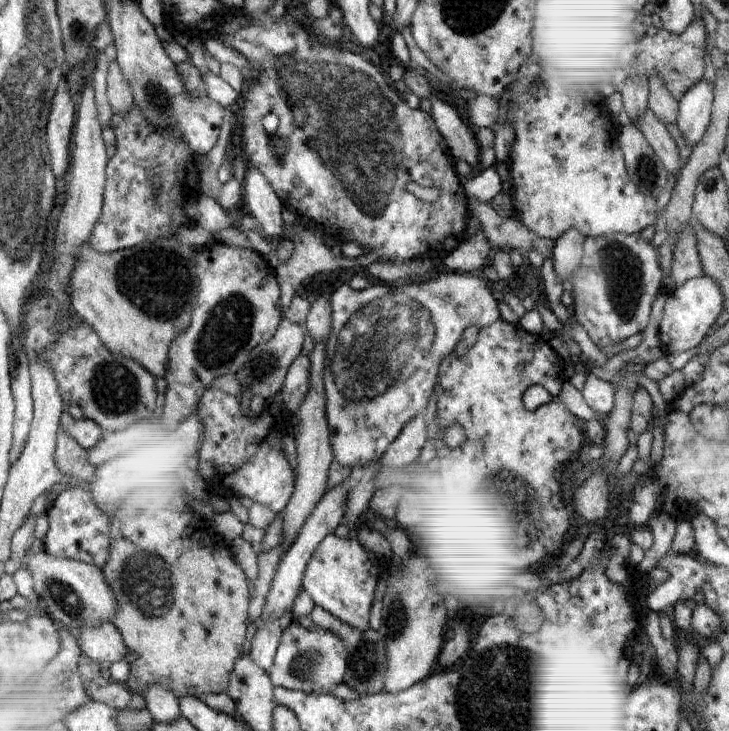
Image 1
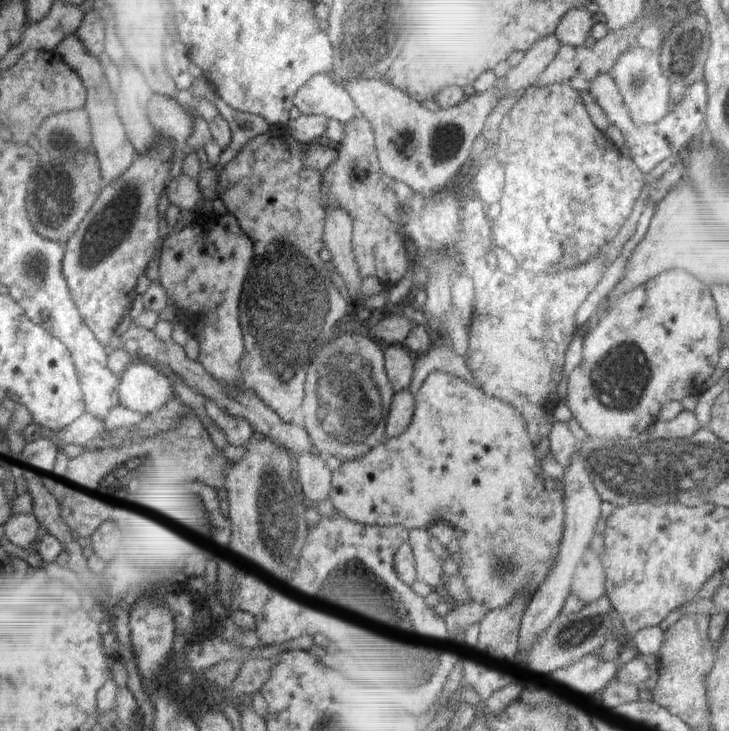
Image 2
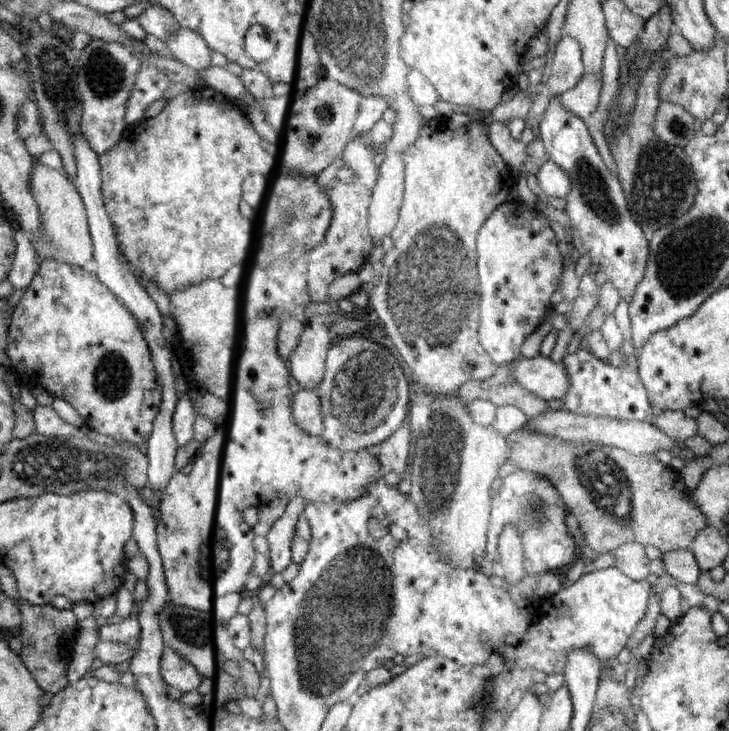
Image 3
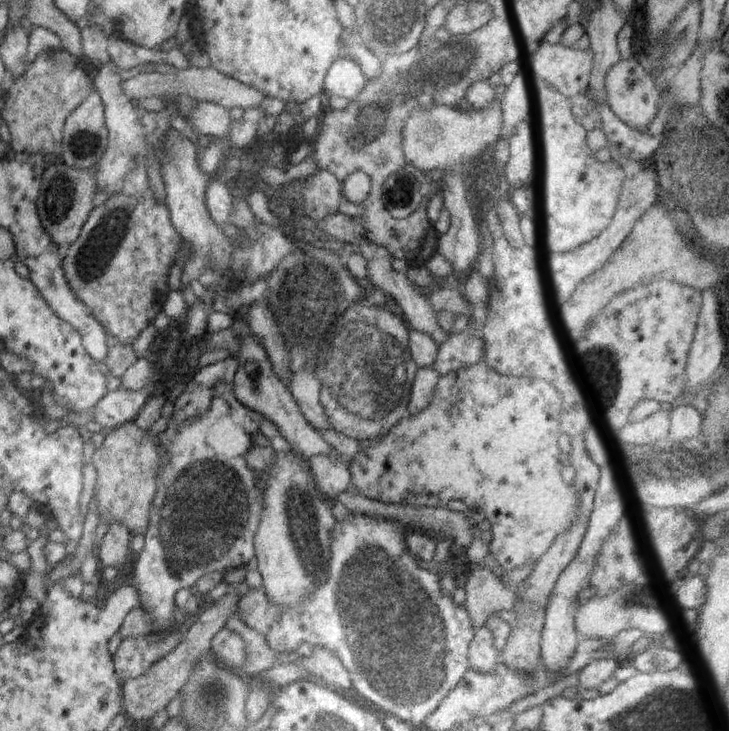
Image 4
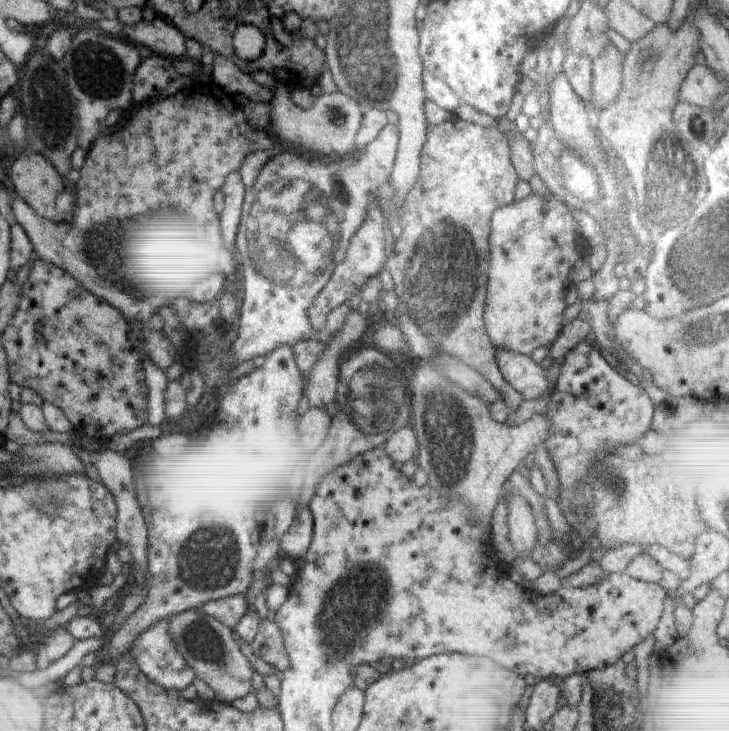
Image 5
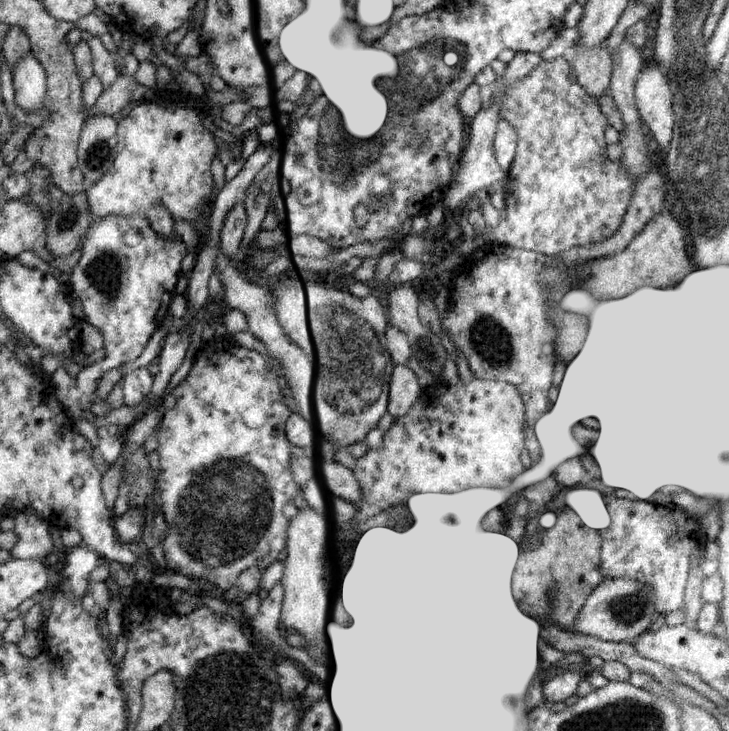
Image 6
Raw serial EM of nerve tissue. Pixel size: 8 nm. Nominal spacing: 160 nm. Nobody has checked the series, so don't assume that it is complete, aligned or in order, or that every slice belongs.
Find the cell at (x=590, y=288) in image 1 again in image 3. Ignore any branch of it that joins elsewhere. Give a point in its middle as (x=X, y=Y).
(x=597, y=206)

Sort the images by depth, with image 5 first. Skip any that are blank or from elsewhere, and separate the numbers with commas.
5, 3, 2, 4, 6, 1

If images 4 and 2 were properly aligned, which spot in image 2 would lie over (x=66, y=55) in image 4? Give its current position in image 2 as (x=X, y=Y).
(x=59, y=60)

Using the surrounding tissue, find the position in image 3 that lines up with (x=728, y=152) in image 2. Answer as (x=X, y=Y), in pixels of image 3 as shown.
(x=7, y=150)

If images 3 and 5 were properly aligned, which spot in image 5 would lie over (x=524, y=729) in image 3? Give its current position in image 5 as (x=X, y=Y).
(x=530, y=730)

